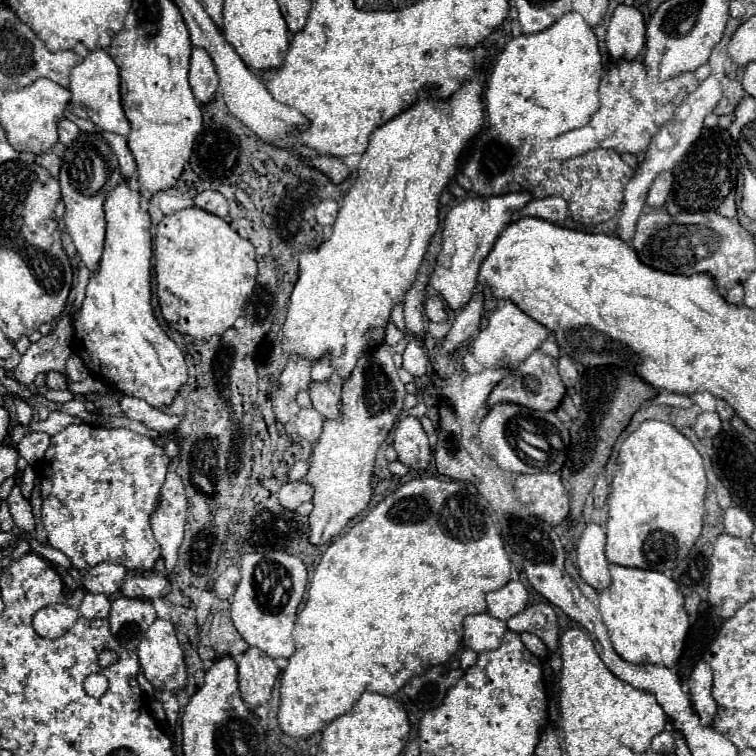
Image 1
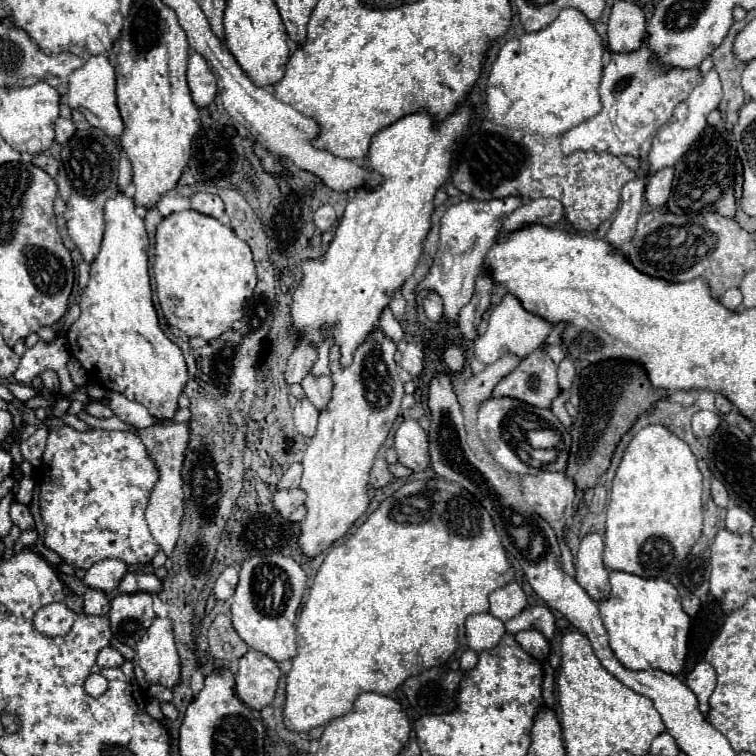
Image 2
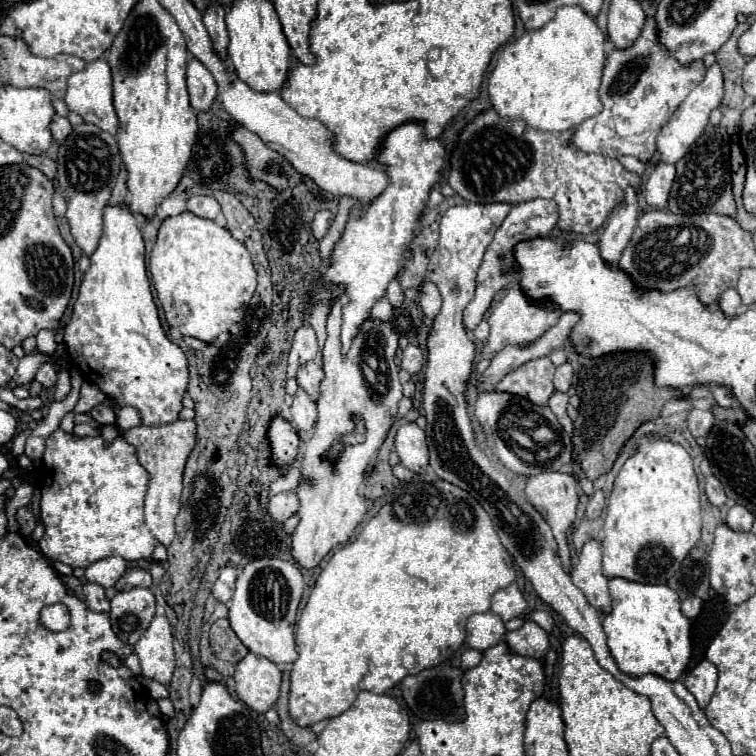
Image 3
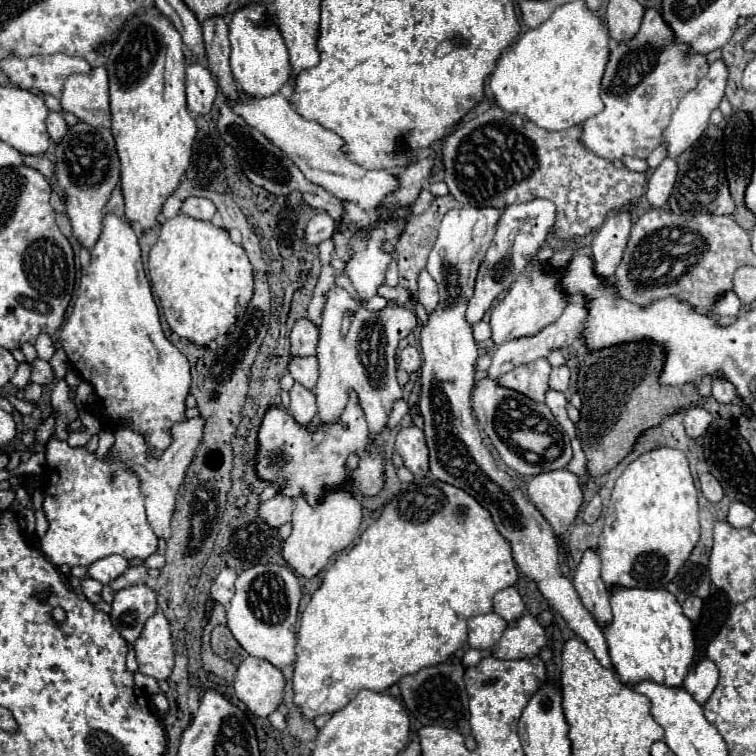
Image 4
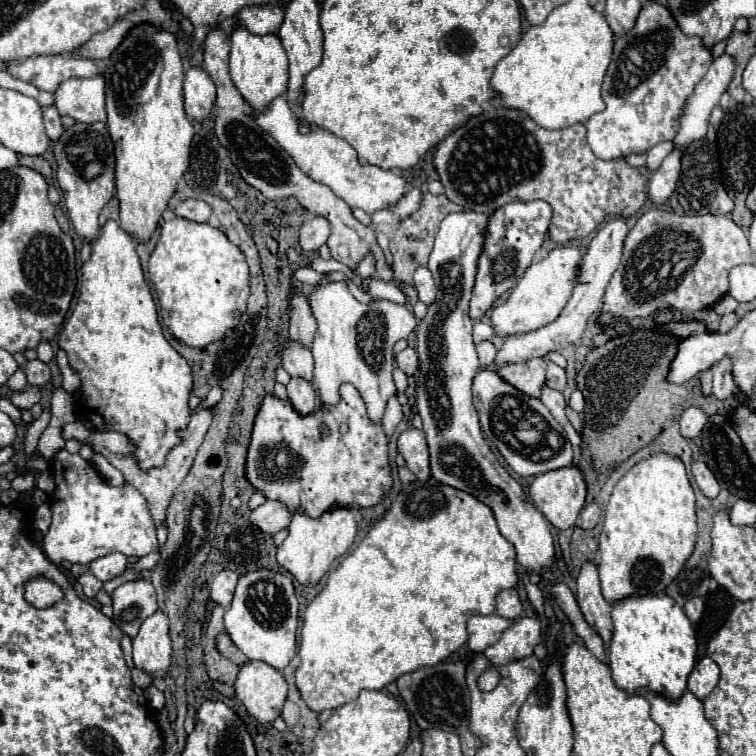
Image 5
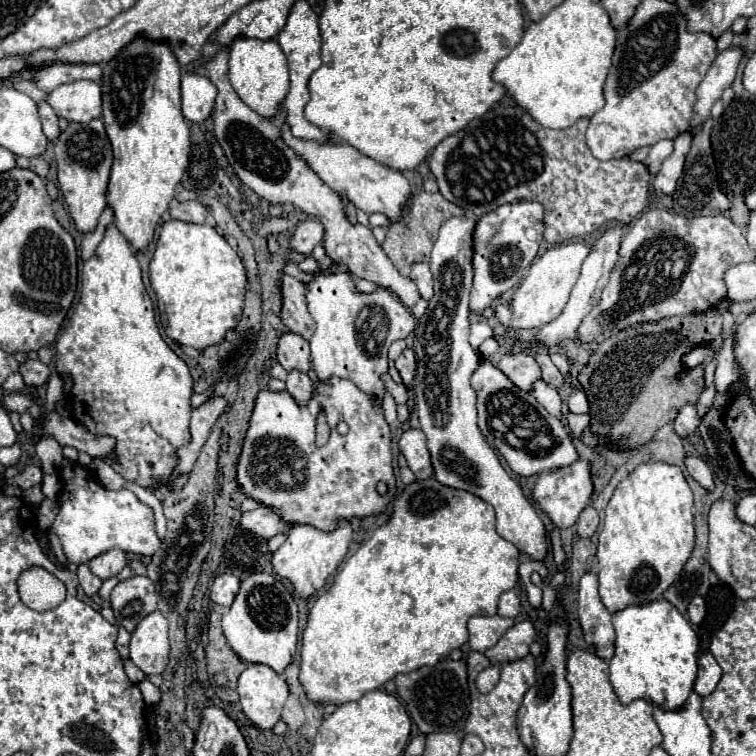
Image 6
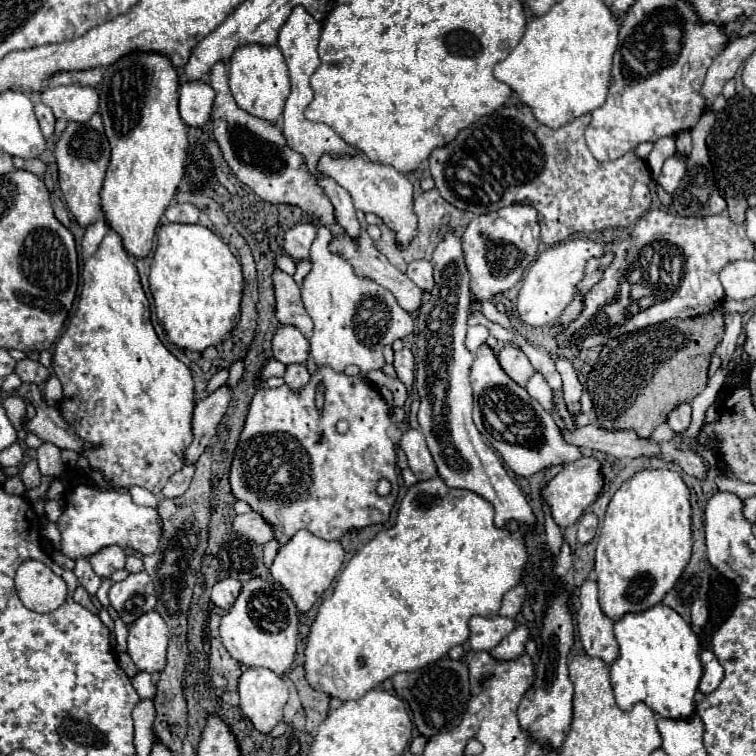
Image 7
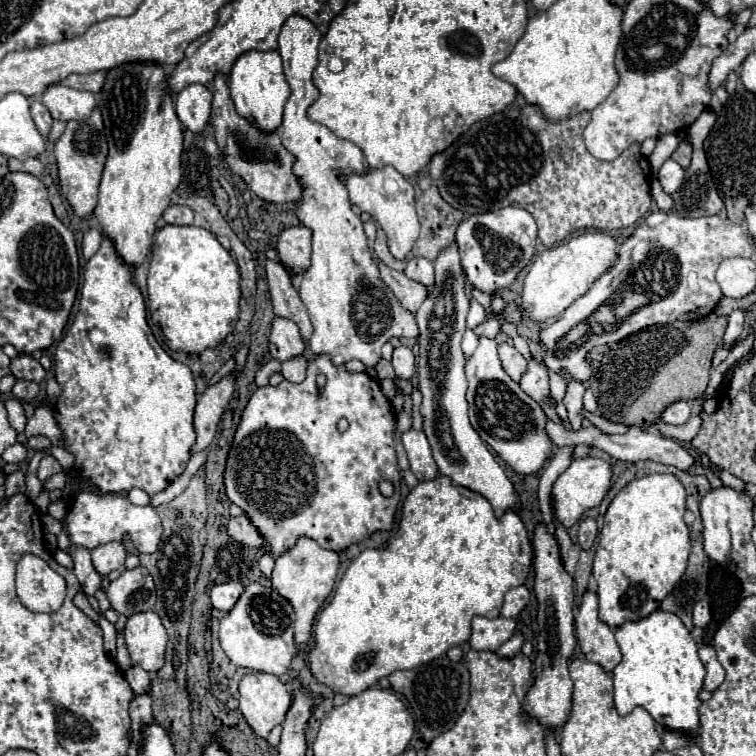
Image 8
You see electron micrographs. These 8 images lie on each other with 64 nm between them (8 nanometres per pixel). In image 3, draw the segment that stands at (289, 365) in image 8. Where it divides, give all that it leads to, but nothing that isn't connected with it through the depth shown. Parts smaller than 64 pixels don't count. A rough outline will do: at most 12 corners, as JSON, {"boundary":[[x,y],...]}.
{"boundary":[[298,390],[292,418],[300,432],[316,424],[316,404]]}

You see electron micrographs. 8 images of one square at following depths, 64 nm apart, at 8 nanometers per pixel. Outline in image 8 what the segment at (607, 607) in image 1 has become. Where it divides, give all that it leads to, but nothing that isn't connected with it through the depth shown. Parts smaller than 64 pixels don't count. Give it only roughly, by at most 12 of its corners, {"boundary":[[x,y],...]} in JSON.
{"boundary":[[664,610],[614,628],[620,716],[700,726],[706,668]]}

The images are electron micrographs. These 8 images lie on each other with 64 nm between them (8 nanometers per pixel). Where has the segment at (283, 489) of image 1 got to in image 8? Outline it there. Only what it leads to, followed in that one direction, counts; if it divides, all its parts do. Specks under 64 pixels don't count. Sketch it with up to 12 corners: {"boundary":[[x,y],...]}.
{"boundary":[[246,514],[228,522],[228,534],[252,548],[264,544],[264,536]]}

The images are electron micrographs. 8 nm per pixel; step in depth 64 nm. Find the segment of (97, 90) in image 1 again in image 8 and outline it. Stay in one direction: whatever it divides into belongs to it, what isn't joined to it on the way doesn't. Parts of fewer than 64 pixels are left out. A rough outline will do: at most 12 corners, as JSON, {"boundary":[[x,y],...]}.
{"boundary":[[52,84],[42,104],[54,120],[86,120],[96,108],[92,92]]}

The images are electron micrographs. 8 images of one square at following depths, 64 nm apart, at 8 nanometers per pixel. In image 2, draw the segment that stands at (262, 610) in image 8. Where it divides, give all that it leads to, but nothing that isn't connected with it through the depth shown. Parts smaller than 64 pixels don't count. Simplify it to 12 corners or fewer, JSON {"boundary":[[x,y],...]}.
{"boundary":[[288,556],[242,562],[232,624],[276,662],[296,656],[306,590]]}

